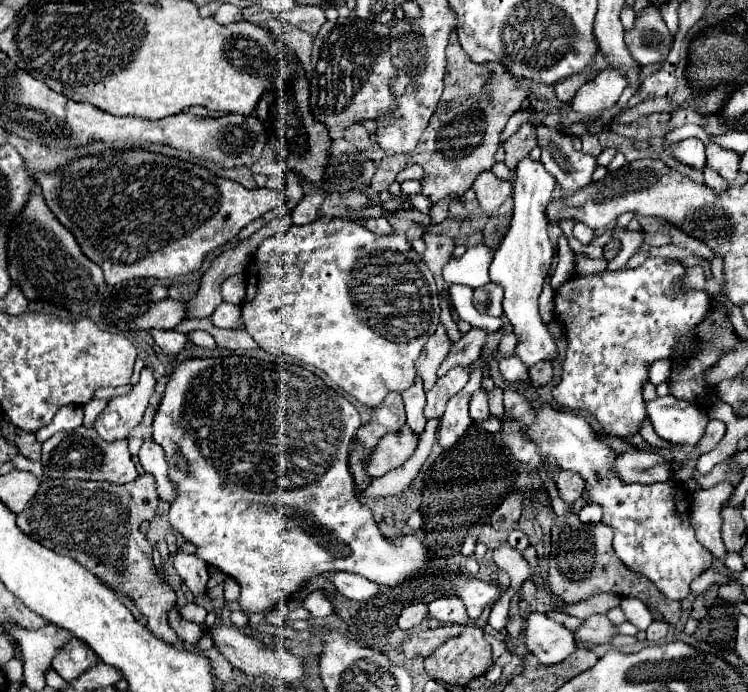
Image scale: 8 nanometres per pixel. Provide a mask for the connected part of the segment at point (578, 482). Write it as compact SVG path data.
M558 470L556 472L556 486L558 486L558 494L566 504L574 504L578 498L582 498L582 490L584 490L584 482L582 476L576 472L568 472L568 470Z

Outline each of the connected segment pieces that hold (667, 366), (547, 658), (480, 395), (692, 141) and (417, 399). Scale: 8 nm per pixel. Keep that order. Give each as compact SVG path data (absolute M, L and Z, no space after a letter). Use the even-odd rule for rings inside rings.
M658 360L650 366L650 382L652 384L662 384L662 382L668 382L670 380L670 374L672 374L672 360Z
M540 612L526 616L524 644L528 654L536 656L536 660L544 666L558 664L576 650L574 634Z
M478 390L474 396L472 396L472 402L470 402L470 416L476 420L476 422L482 422L490 416L490 408L488 408L488 394L484 390Z
M686 138L674 148L674 156L694 168L704 168L706 166L706 156L704 156L704 142L700 138Z
M418 380L408 390L404 390L402 398L404 398L404 404L406 404L406 416L408 416L406 424L412 426L412 430L416 430L416 434L420 434L426 426L426 418L424 418L426 392L422 388L422 380Z

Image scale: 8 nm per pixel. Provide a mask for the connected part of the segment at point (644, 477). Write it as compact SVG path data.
M626 452L614 460L614 472L624 484L654 484L668 482L670 466L668 460L656 452Z

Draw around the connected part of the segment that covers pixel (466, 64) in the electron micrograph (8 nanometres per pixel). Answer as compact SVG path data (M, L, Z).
M452 42L446 50L446 76L444 76L444 94L438 102L434 116L430 118L428 128L422 134L418 146L408 154L388 154L376 142L370 140L370 134L360 126L350 126L344 130L344 138L360 148L366 158L374 160L376 176L370 182L372 190L388 190L396 174L406 166L420 164L424 170L422 194L432 202L442 200L448 194L462 196L472 188L474 180L492 168L494 152L500 146L500 132L504 130L508 118L522 106L528 86L518 84L500 62L476 64L462 50L458 42Z

